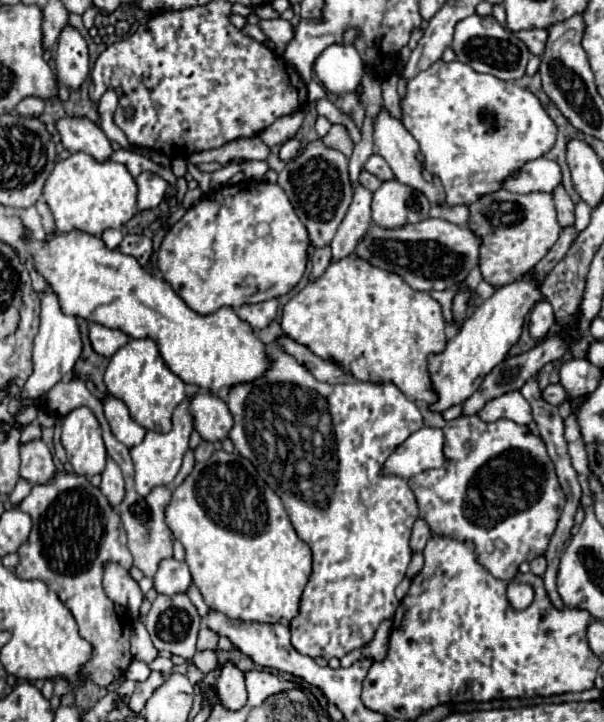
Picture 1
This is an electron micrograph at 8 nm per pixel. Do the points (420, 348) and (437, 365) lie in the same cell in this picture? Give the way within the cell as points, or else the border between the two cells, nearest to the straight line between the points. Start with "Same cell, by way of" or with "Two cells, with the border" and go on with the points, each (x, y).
Two cells, with the border (427, 406), (431, 404), (431, 401), (435, 401), (435, 392), (431, 391), (427, 361), (431, 353), (442, 352), (446, 347), (447, 340)

